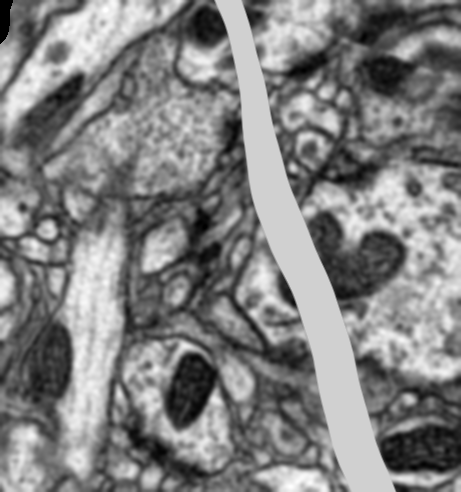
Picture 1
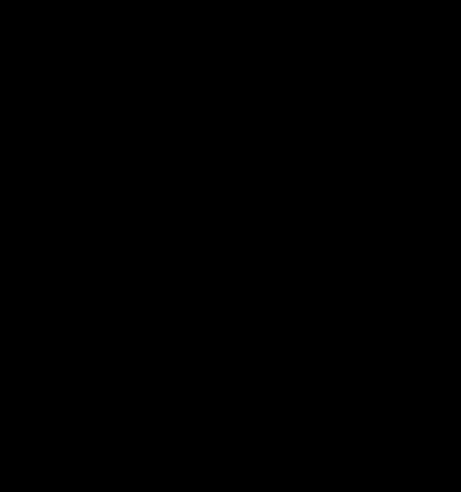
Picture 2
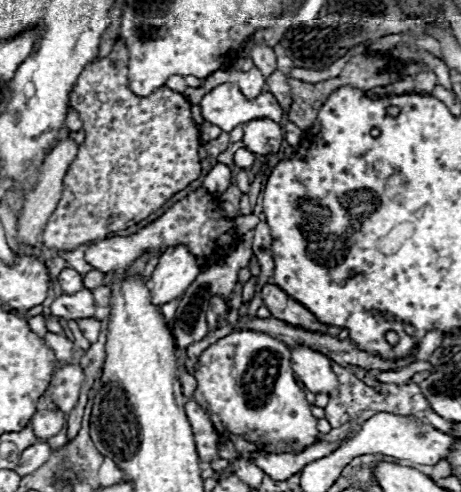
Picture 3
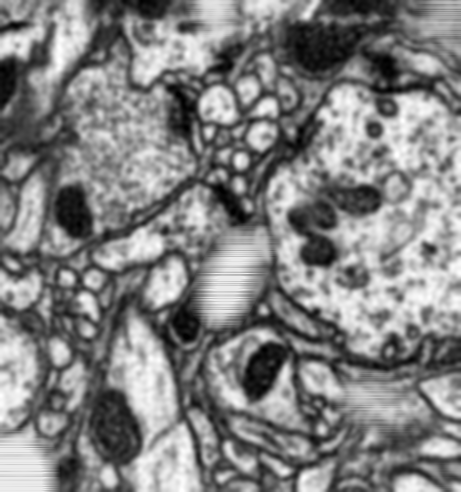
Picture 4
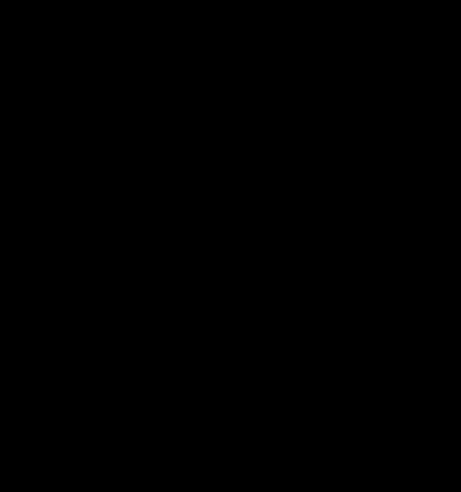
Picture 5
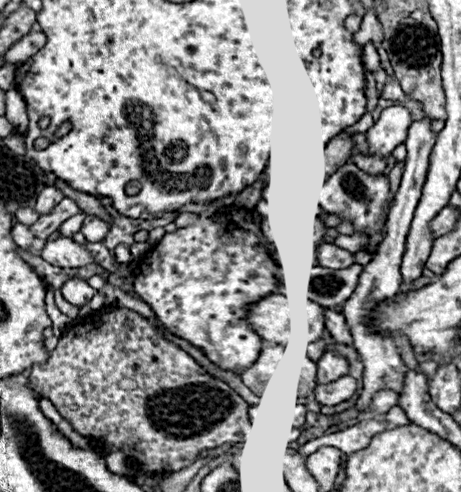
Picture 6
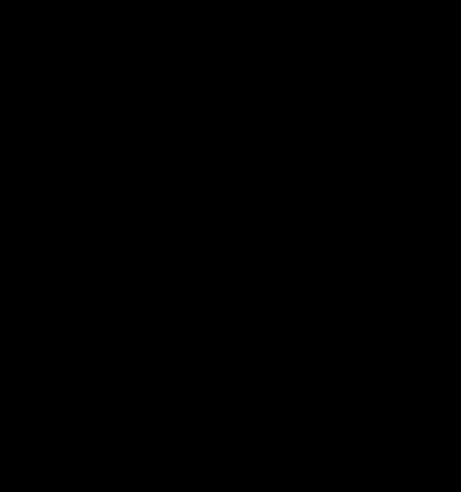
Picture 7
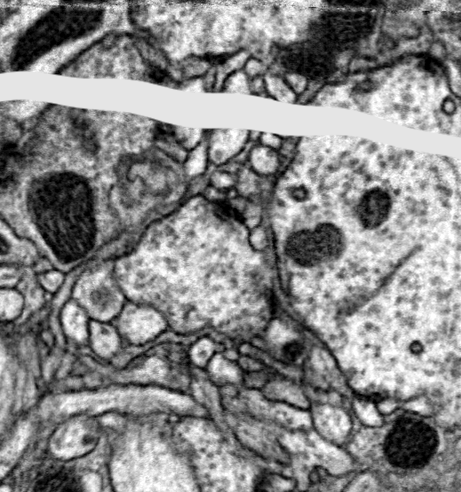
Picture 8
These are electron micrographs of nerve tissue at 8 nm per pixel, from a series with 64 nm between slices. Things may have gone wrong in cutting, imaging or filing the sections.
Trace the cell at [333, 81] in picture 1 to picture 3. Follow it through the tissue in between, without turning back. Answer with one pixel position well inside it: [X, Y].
[251, 83]

